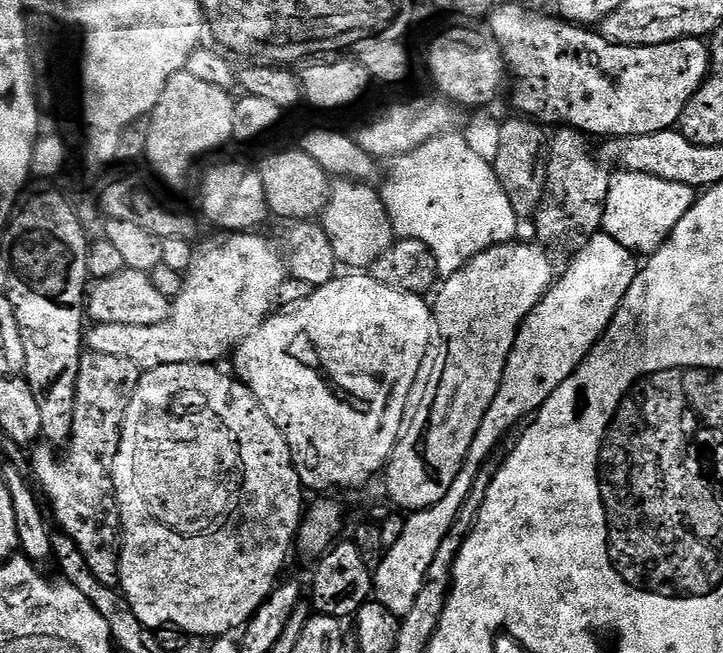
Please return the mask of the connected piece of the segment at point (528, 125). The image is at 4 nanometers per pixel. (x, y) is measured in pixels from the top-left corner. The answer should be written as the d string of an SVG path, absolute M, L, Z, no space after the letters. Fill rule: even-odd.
M516 118L500 124L498 130L498 154L494 161L496 177L510 198L517 217L535 217L544 193L544 165L546 163L546 132L531 118ZM544 132L545 136L544 136Z

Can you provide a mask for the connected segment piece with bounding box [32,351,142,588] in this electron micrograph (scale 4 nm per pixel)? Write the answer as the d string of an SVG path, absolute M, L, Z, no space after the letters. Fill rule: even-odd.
M85 351L84 355L80 357L80 369L78 370L78 382L76 383L76 397L74 398L74 410L72 411L72 436L68 439L68 443L66 447L63 449L64 452L64 457L59 460L58 457L55 456L53 449L48 446L43 446L44 448L37 447L35 451L37 450L36 453L33 454L32 456L32 472L34 475L36 475L36 480L38 483L40 483L40 488L39 491L42 493L44 491L44 496L43 499L46 501L48 499L48 504L50 507L52 507L52 514L50 510L50 516L52 519L52 516L54 519L56 519L56 524L58 527L60 527L59 531L63 533L63 535L66 535L72 539L74 542L74 546L78 548L80 553L82 554L82 558L86 560L86 566L90 570L90 574L94 574L94 578L98 578L98 582L102 582L102 586L110 586L111 588L116 588L117 585L120 583L120 546L122 543L122 529L120 526L120 507L118 506L118 502L116 501L116 491L114 490L114 458L118 458L118 446L120 445L120 435L122 434L122 426L124 425L124 419L126 418L126 410L130 406L130 398L134 398L134 390L138 390L138 382L140 381L140 377L142 375L142 370L141 368L138 367L137 364L134 362L130 362L130 358L117 358L115 354L98 354L97 352L90 352L90 351Z

